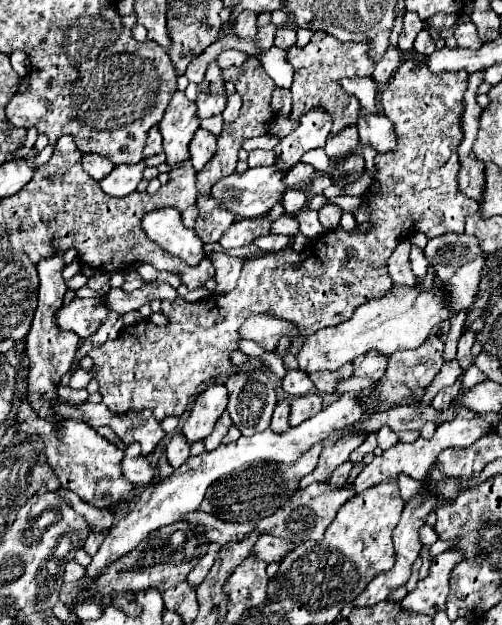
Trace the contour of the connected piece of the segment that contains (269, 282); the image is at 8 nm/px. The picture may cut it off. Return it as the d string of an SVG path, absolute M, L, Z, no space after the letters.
M406 61L398 67L388 89L380 97L380 111L394 123L394 133L398 137L398 145L390 153L376 155L376 173L372 177L372 187L362 193L360 207L352 213L356 223L372 223L374 229L370 233L364 231L344 231L342 227L330 229L316 239L308 239L302 251L284 249L278 253L268 253L260 257L252 257L244 263L240 281L236 289L226 295L210 295L210 299L200 301L186 301L176 297L172 303L162 301L162 313L168 319L166 327L158 327L152 321L138 321L122 329L122 335L114 341L106 341L102 347L90 351L98 373L96 379L100 383L102 403L112 413L126 413L126 411L144 411L152 409L156 419L166 419L170 415L180 417L188 411L192 397L198 395L202 385L212 383L220 375L224 375L230 367L230 353L238 349L240 343L240 325L252 315L272 315L278 319L286 319L296 323L298 335L288 347L284 355L286 369L298 369L298 349L304 345L304 337L310 337L322 327L334 327L346 321L354 309L368 299L382 297L390 287L392 279L386 269L386 261L396 249L396 245L422 231L428 239L444 235L444 233L464 233L464 219L478 211L478 201L468 199L458 189L458 171L460 161L456 155L456 147L462 141L462 127L460 115L464 107L464 91L468 85L468 73L462 71L444 71L444 73L430 73L424 61Z

